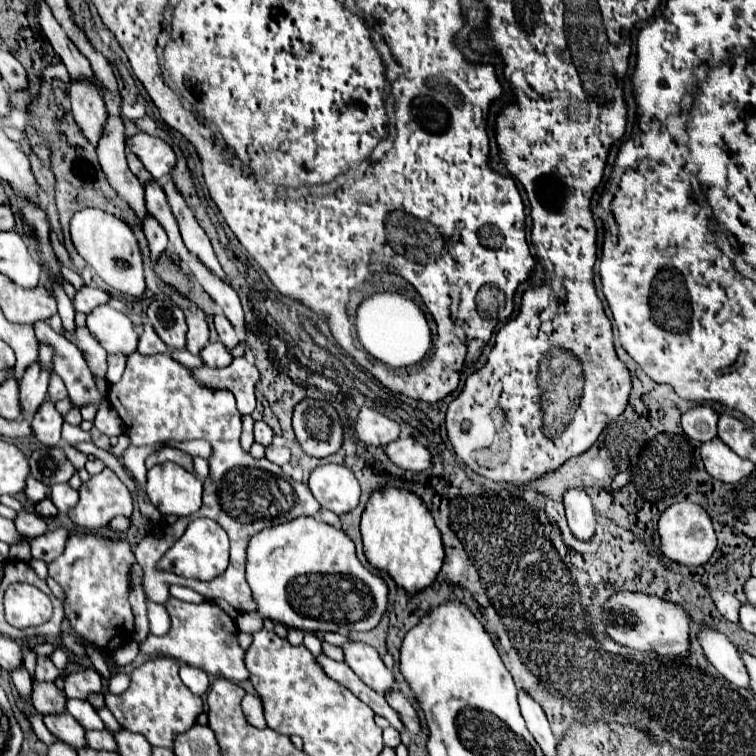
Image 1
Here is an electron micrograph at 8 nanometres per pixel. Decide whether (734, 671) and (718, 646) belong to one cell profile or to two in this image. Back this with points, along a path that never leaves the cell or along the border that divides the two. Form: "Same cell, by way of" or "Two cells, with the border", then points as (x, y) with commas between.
Same cell, by way of (731, 659)

